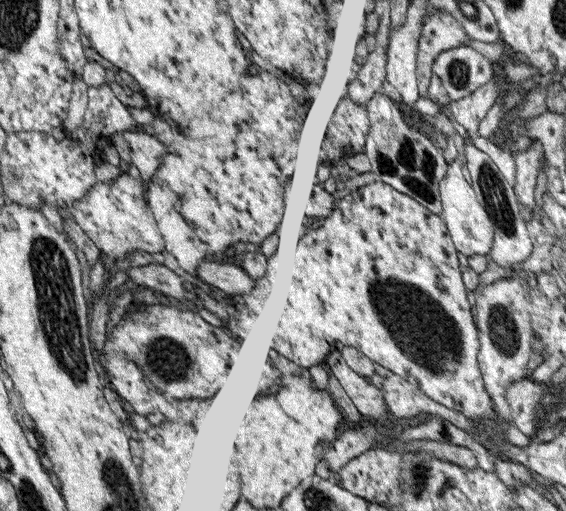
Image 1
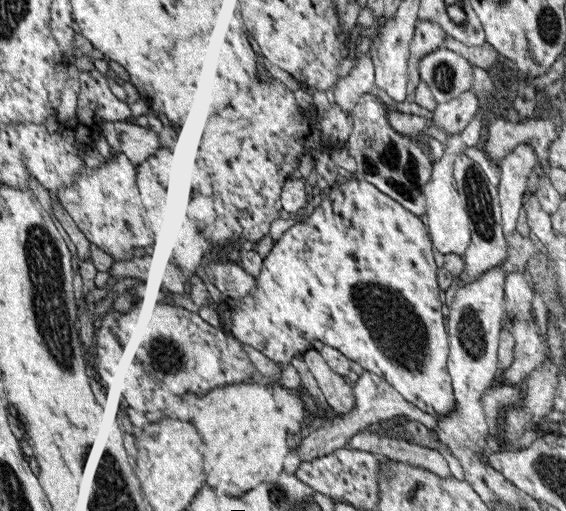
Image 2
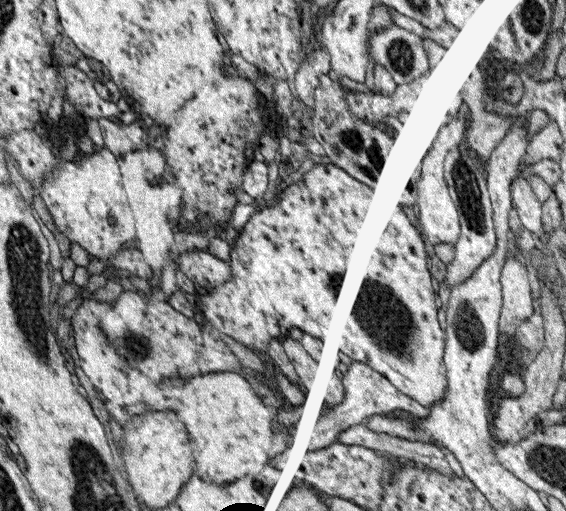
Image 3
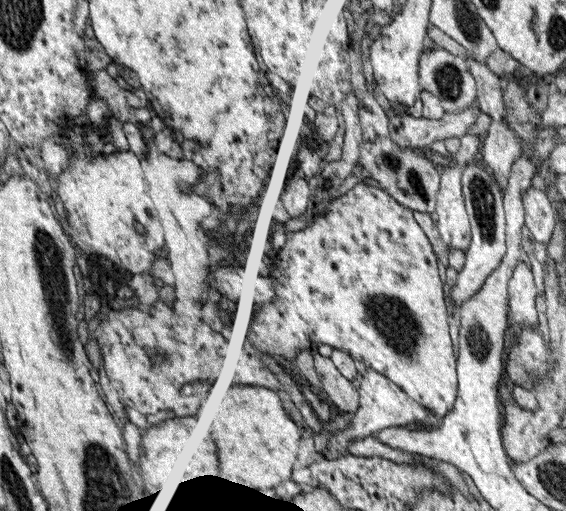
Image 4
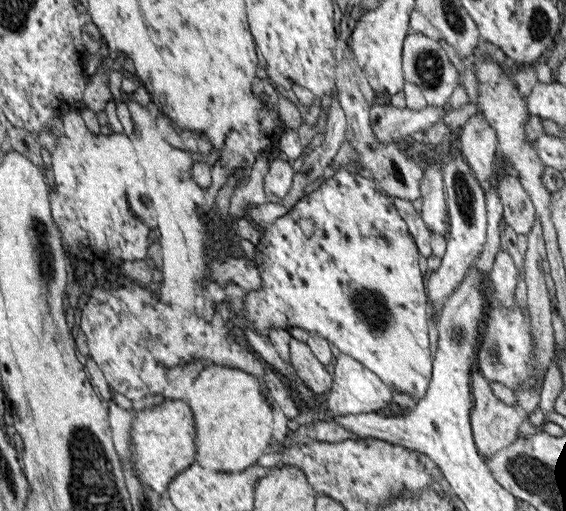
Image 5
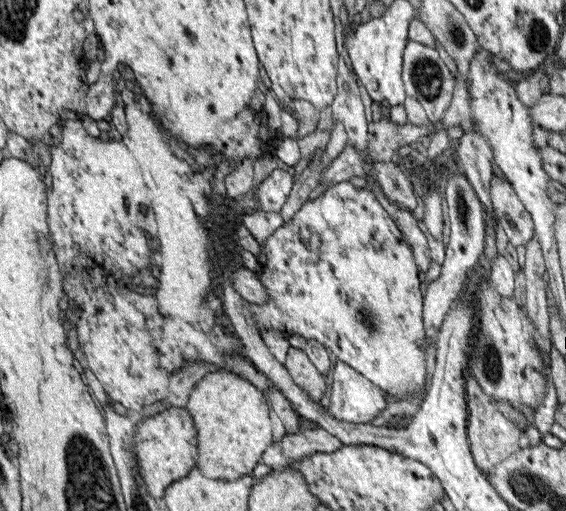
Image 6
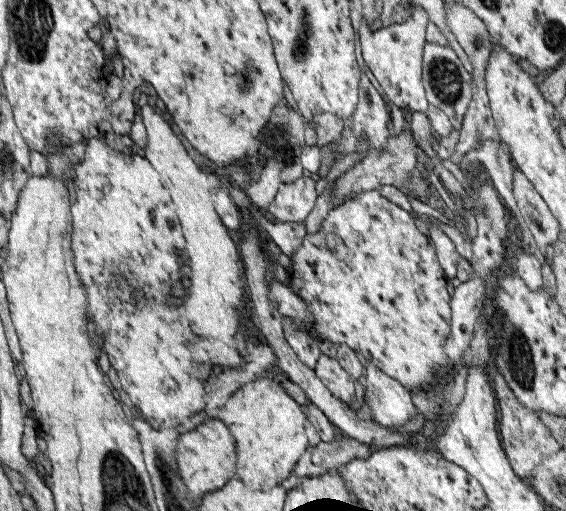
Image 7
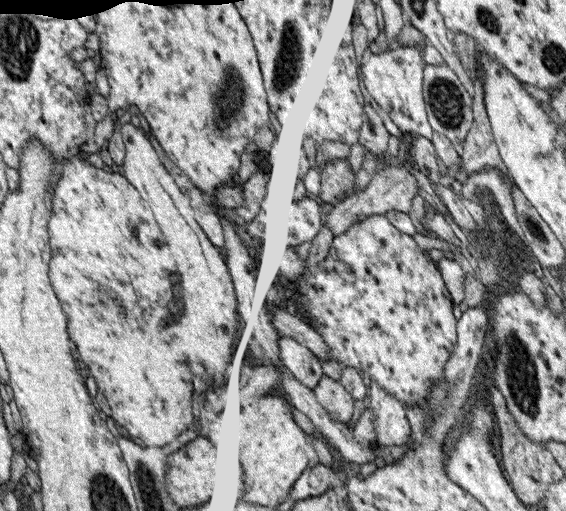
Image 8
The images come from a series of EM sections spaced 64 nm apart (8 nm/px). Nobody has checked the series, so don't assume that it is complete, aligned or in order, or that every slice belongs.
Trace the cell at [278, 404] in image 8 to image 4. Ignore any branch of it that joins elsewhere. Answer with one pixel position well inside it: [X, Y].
[257, 442]

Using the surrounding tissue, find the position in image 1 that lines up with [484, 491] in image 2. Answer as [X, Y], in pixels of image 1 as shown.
[517, 486]

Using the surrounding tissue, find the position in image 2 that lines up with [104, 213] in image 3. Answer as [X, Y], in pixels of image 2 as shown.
[124, 219]

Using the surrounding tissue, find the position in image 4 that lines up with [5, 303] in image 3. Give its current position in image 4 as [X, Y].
[32, 309]

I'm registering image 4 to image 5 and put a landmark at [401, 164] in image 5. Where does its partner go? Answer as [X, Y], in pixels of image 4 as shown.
[423, 177]

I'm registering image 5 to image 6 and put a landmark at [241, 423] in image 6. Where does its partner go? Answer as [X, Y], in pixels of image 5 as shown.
[247, 416]

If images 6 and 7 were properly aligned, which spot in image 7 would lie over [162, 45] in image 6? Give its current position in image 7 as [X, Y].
[178, 57]

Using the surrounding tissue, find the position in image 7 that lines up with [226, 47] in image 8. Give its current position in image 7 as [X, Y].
[243, 29]

